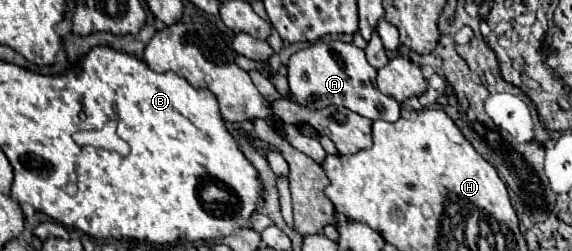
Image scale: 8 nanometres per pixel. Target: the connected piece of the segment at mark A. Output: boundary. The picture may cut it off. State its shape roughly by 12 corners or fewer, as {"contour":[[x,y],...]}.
{"contour":[[315,43],[289,59],[303,107],[343,105],[397,121],[377,69],[353,43]]}

